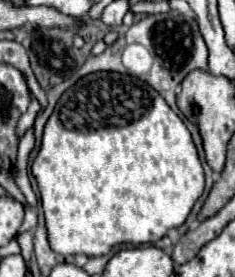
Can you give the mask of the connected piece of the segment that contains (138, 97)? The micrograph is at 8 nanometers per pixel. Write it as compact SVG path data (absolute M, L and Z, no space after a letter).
M94 72L78 80L70 90L66 90L52 116L48 118L44 126L44 136L42 136L42 146L32 162L32 176L38 182L40 190L40 200L42 200L42 210L46 218L46 230L48 230L48 242L50 248L58 254L86 254L86 256L104 256L108 254L116 244L148 244L160 240L170 228L178 228L184 224L186 216L190 214L194 202L200 198L204 190L204 170L198 160L196 146L192 142L190 130L186 124L170 110L170 106L164 102L164 98L152 90L146 82L132 78L128 74L118 74L118 72Z

